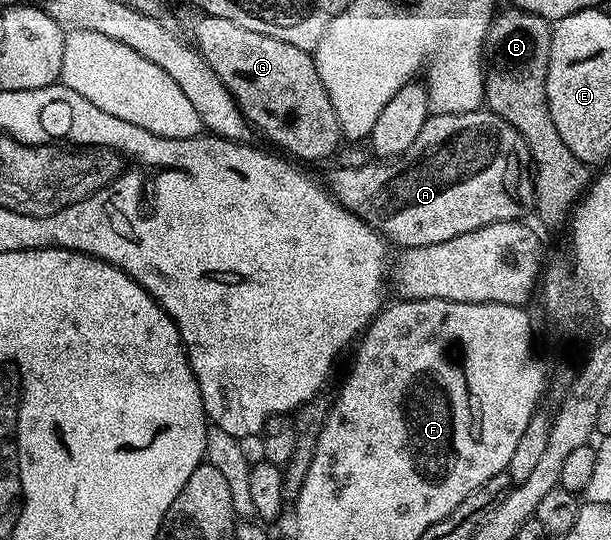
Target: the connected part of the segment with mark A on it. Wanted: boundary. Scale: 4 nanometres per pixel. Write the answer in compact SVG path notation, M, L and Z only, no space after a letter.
M481 108L462 112L461 114L438 114L429 113L426 124L422 124L422 132L418 132L414 144L406 148L404 154L392 160L371 160L365 166L348 166L345 170L336 170L329 178L326 178L332 195L339 200L344 207L354 216L358 216L366 224L370 224L372 230L376 230L384 235L389 243L397 242L400 248L409 246L425 246L426 244L442 244L442 240L454 240L454 236L462 236L466 232L474 232L491 222L515 222L523 219L527 210L531 211L534 206L536 196L536 184L533 171L530 169L530 159L528 157L528 145L524 143L524 137L518 133L506 120L502 120L493 110Z

